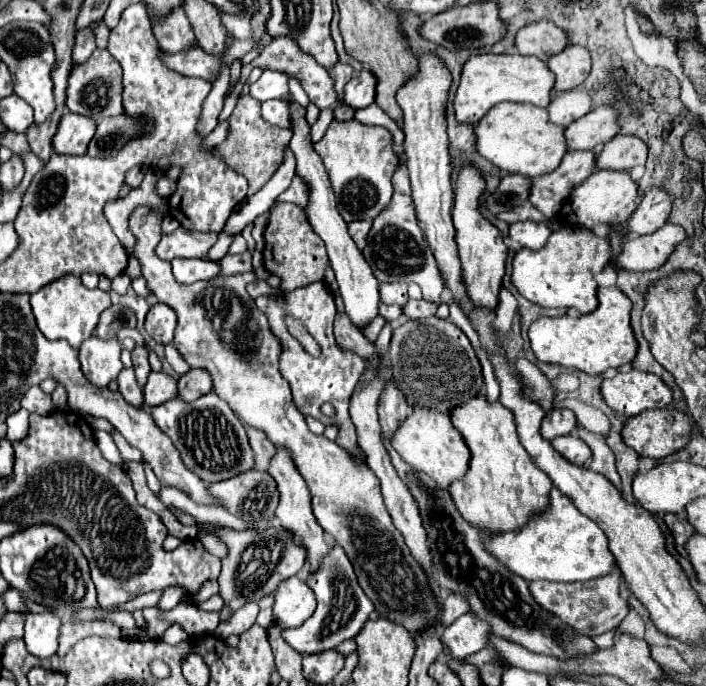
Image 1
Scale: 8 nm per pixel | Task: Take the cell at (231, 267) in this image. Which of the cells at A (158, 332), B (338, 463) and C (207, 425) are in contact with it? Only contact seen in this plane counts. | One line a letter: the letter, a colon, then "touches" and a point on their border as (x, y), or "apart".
A: apart
B: touches (231, 275)
C: apart

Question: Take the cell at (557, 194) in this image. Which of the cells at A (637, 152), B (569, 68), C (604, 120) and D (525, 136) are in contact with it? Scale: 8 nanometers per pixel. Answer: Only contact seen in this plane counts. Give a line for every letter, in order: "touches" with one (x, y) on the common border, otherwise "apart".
A: touches (595, 159)
B: apart
C: touches (583, 149)
D: touches (552, 170)

